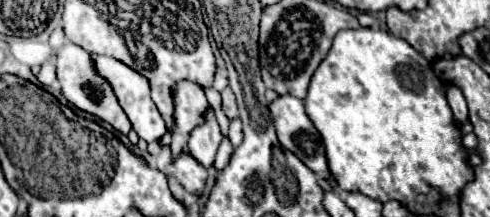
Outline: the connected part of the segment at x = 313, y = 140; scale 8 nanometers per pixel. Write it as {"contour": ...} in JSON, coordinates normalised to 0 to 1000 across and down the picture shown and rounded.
{"contour":[[[569,438],[545,493],[553,512],[573,668],[602,705],[635,788],[667,788],[659,650],[627,539],[618,465],[598,438]]]}

